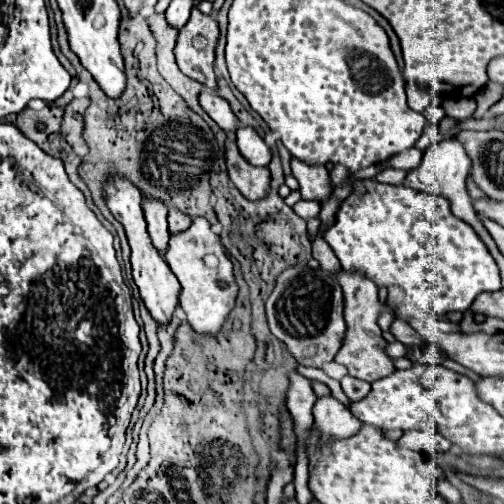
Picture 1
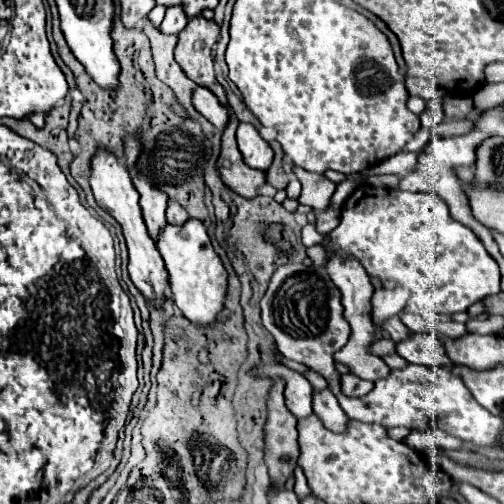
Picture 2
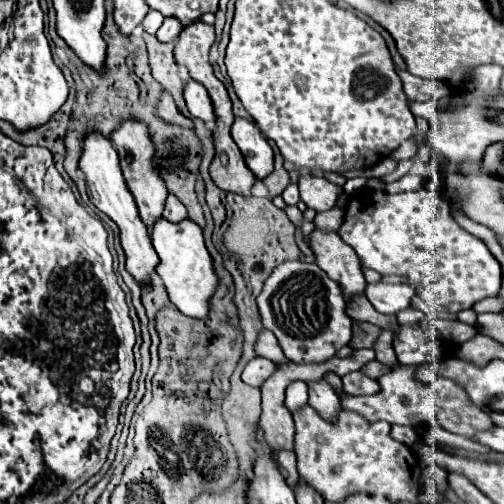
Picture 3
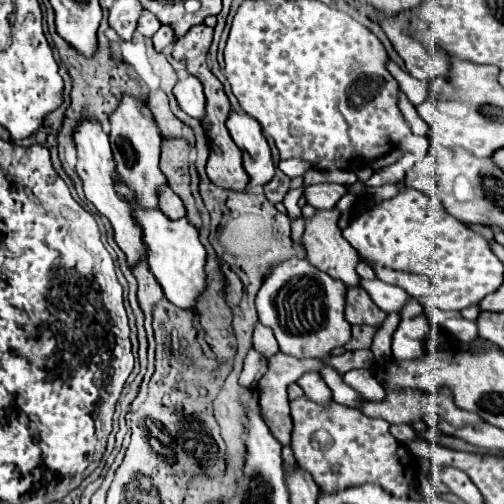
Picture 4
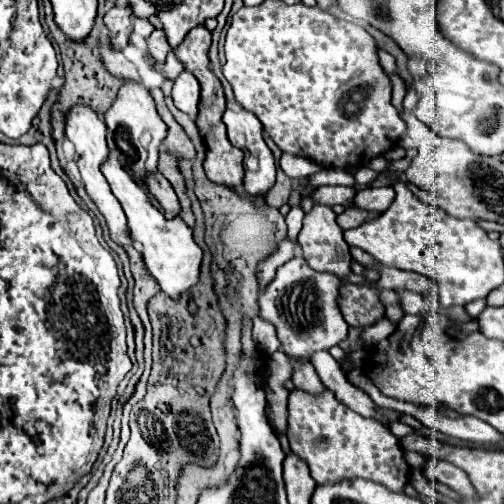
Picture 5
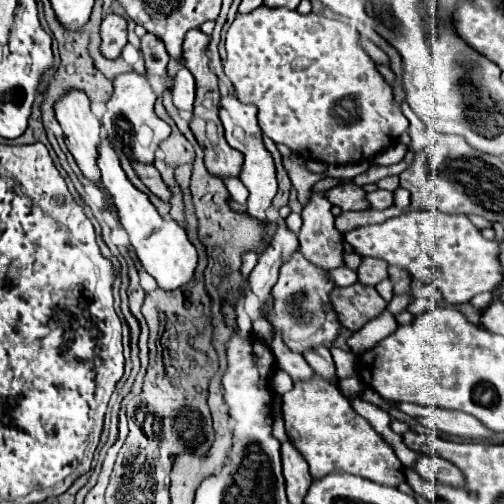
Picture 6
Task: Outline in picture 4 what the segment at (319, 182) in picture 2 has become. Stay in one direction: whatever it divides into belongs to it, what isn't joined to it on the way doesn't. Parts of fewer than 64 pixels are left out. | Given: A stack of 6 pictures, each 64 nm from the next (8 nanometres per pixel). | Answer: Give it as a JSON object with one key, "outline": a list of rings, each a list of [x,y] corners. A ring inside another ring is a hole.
{"outline":[[[314,184],[304,190],[306,202],[310,202],[318,210],[334,208],[344,194],[348,194],[346,186],[340,186],[340,184]]]}

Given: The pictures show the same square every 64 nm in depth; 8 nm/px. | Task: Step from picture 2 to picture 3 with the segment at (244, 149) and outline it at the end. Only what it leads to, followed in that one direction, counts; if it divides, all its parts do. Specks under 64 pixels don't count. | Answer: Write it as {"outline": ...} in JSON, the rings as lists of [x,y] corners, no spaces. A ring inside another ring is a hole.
{"outline":[[[234,118],[232,124],[232,138],[238,144],[246,166],[250,172],[258,178],[264,180],[268,174],[274,170],[274,158],[272,158],[272,148],[260,128],[246,118]]]}

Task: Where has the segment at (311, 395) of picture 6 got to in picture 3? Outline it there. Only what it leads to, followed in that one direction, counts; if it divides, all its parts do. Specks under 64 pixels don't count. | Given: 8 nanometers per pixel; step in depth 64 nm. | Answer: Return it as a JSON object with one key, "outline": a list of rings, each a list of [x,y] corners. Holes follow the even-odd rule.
{"outline":[[[308,404],[298,408],[292,416],[296,420],[296,434],[294,434],[294,452],[298,456],[298,472],[300,476],[312,484],[316,490],[322,492],[324,500],[344,500],[352,492],[376,492],[388,496],[392,502],[418,502],[418,494],[424,488],[424,460],[420,456],[414,456],[408,446],[402,442],[396,442],[390,436],[390,424],[388,422],[368,422],[360,414],[350,410],[340,410],[340,416],[336,418],[336,424],[324,420],[314,408]]]}

